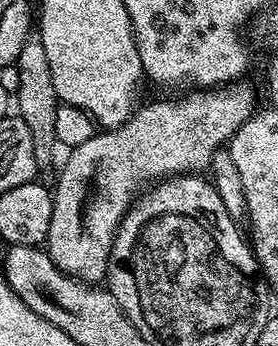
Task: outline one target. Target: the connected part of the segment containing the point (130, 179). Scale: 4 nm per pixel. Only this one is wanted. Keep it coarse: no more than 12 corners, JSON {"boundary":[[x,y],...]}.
{"boundary":[[248,80],[143,103],[67,151],[46,249],[107,279],[145,187],[207,171],[258,109]]}

